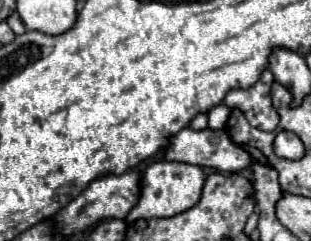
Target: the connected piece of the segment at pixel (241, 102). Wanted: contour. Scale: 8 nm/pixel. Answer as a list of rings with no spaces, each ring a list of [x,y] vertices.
[[[264,70],[262,76],[258,78],[258,82],[252,84],[250,88],[230,90],[224,98],[224,104],[230,108],[240,108],[242,114],[246,116],[246,120],[254,128],[262,128],[266,132],[272,132],[278,126],[278,112],[274,110],[272,100],[270,100],[272,82],[274,82],[272,72]]]

